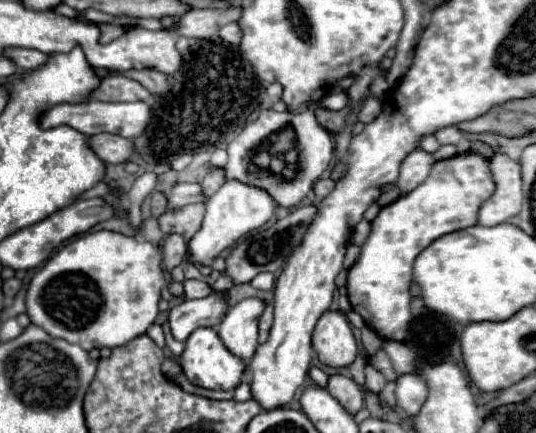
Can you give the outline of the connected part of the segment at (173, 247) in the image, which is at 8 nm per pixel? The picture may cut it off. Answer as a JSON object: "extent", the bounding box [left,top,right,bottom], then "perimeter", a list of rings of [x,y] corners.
{"extent":[162,234,186,270],"perimeter":[[[170,234],[166,242],[162,244],[162,270],[172,270],[178,264],[184,262],[184,252],[186,252],[186,242],[180,234]]]}

